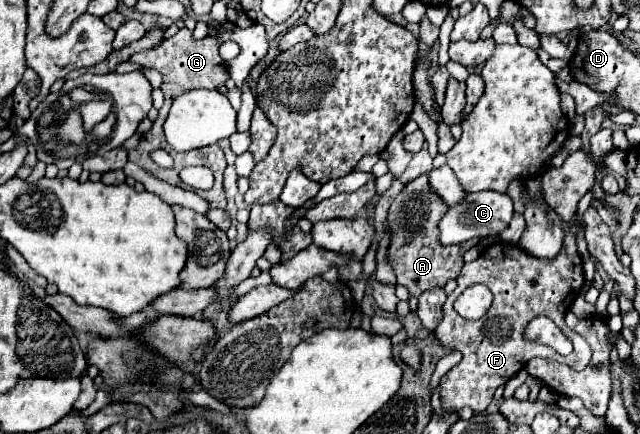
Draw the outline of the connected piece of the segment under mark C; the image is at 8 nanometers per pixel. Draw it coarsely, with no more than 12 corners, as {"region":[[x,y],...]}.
{"region":[[469,193],[441,217],[443,245],[499,237],[513,199]]}

